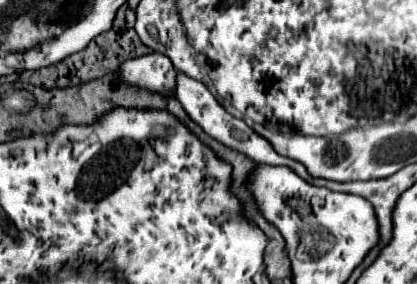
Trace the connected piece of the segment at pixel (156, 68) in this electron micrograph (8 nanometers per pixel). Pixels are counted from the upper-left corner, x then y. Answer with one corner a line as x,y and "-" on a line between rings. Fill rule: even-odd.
150,53
124,61
118,69
116,83
128,83
136,89
148,89
164,97
174,97
176,73
176,67
172,67
172,61
166,55

